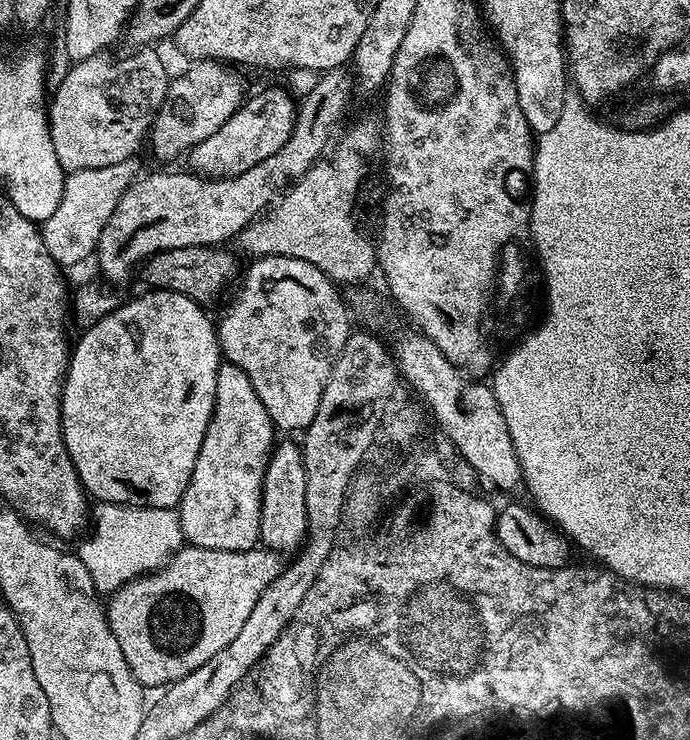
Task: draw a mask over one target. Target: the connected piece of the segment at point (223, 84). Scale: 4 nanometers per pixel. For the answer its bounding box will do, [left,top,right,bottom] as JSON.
[150,58,246,160]

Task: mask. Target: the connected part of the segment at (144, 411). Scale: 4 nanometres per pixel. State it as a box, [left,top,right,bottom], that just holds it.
[61,290,222,509]

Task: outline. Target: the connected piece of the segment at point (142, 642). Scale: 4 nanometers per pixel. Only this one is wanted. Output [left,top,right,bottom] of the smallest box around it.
[106,546,282,690]

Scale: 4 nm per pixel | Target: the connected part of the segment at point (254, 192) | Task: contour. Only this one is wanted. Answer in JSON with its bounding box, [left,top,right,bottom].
[94,67,354,286]

